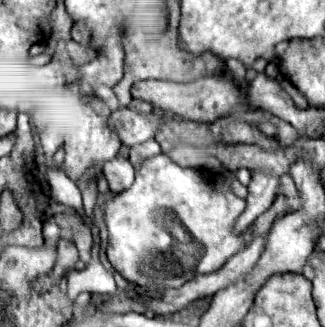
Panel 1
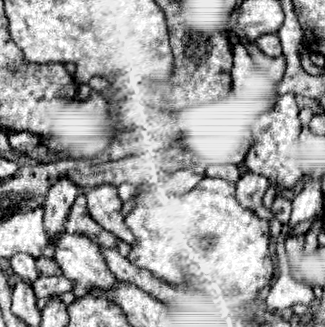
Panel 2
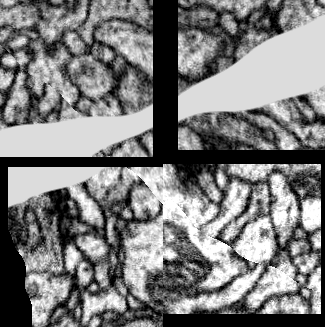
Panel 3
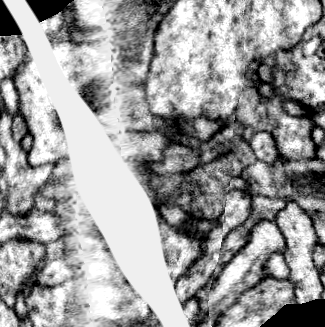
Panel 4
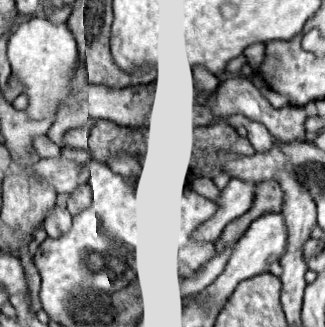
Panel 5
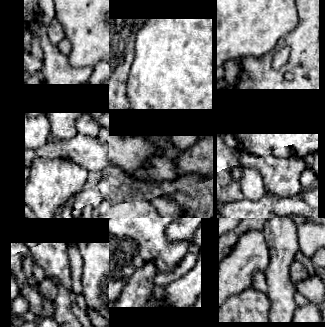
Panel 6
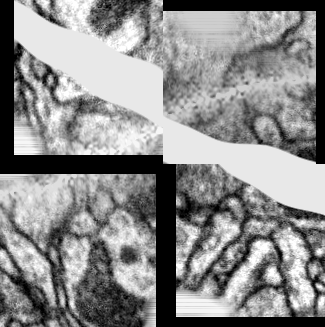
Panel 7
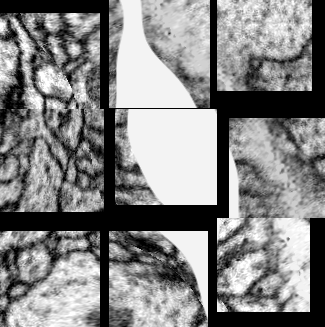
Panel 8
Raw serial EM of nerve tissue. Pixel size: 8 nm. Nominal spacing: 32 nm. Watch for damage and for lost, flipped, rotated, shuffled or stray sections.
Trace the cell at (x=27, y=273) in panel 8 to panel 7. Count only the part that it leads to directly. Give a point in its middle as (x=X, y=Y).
(x=83, y=225)

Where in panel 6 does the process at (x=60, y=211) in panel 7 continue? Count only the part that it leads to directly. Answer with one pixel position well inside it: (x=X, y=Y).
(x=52, y=183)

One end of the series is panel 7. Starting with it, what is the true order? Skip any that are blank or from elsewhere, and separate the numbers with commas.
7, 4, 6, 5, 3, 1, 2, 8

